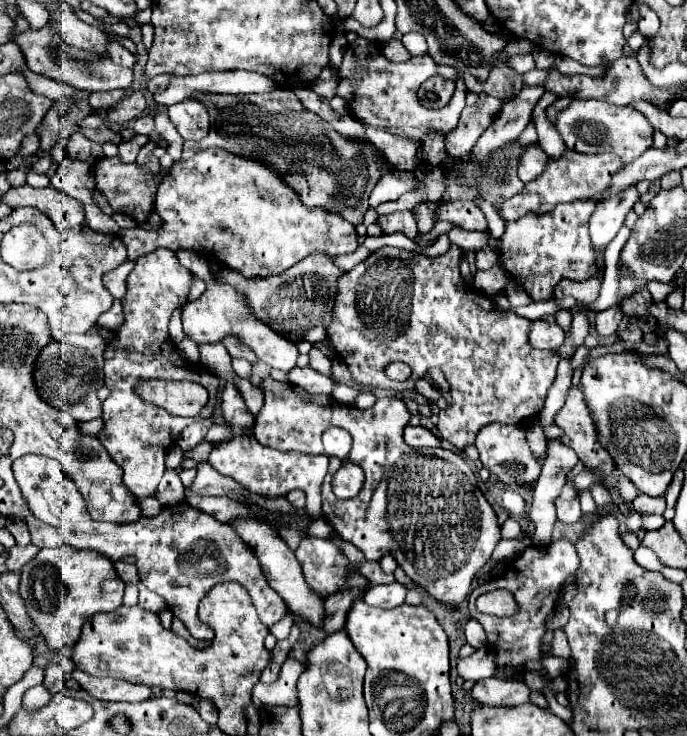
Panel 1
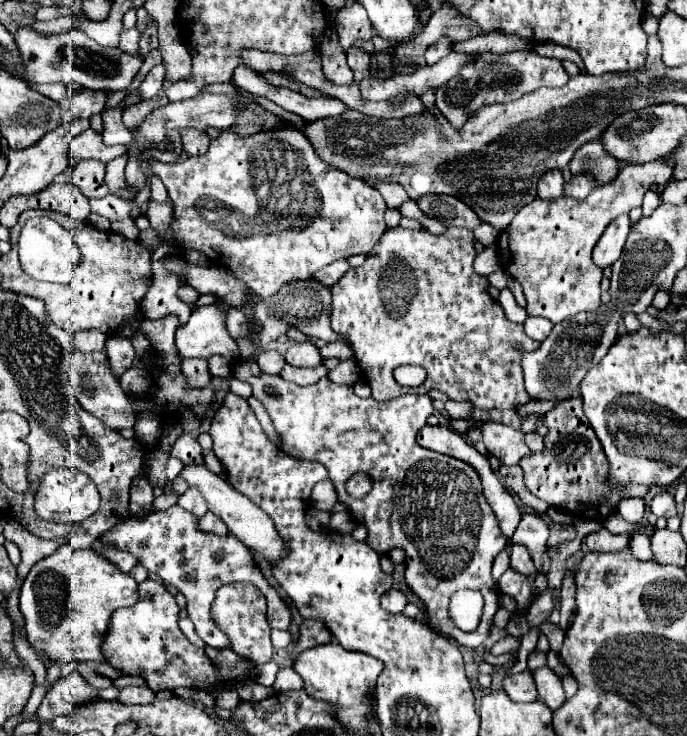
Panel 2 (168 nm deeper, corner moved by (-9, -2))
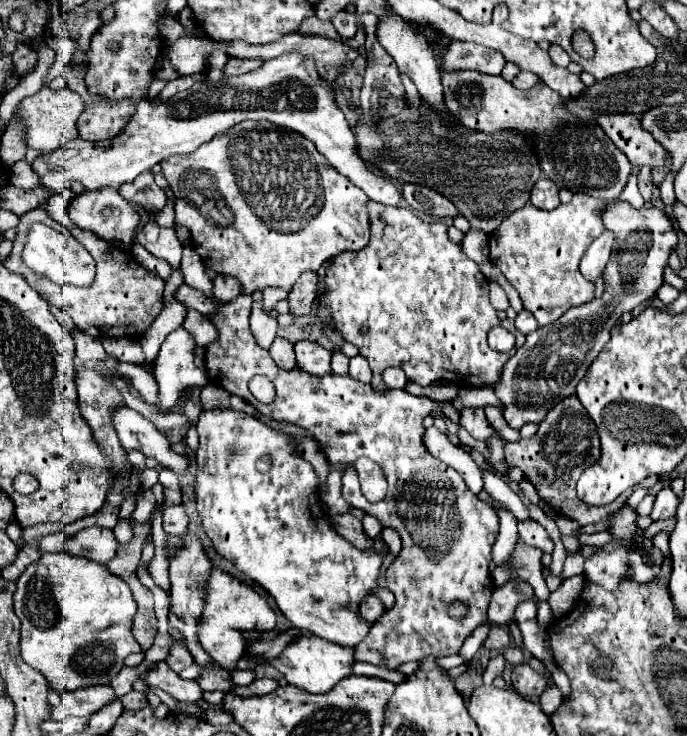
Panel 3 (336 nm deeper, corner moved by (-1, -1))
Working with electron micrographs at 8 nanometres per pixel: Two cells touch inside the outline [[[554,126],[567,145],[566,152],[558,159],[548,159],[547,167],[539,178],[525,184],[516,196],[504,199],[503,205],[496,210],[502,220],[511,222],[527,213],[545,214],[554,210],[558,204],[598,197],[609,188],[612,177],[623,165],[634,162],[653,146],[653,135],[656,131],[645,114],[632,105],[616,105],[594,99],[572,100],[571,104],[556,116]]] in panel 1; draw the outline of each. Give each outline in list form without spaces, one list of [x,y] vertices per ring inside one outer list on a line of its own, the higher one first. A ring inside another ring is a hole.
[[[594,99],[572,100],[556,116],[554,126],[567,149],[582,154],[615,154],[624,165],[634,162],[653,146],[653,135],[656,131],[645,114],[632,105],[616,105]]]
[[[567,149],[558,159],[548,159],[547,167],[539,178],[525,184],[524,188],[512,198],[504,199],[503,205],[496,210],[502,220],[511,222],[527,213],[545,214],[554,210],[558,204],[598,197],[609,188],[614,174],[622,169],[623,162],[615,154],[582,154]]]

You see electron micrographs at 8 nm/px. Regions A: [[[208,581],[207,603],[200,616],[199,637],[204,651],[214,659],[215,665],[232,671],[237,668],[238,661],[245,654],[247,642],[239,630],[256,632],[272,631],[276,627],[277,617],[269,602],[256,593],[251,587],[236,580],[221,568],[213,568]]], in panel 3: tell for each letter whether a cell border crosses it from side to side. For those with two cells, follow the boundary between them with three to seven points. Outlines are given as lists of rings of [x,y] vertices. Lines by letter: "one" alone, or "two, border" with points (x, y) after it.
A: one

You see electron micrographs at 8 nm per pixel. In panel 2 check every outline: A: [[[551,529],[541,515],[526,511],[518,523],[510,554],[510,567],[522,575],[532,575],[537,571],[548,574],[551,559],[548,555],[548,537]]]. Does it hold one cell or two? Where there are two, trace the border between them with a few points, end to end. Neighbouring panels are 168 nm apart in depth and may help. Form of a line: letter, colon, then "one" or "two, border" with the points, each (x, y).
A: two, border (514, 544), (521, 543), (528, 550), (536, 571)

